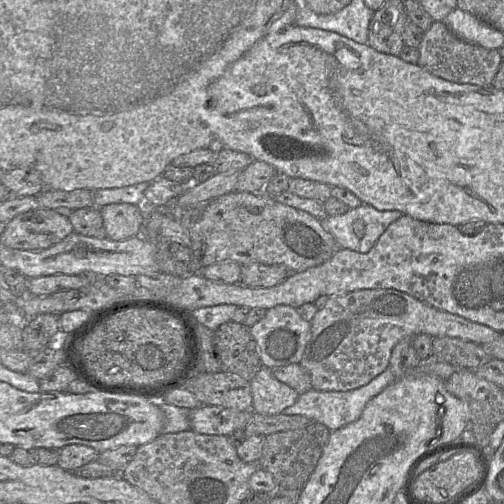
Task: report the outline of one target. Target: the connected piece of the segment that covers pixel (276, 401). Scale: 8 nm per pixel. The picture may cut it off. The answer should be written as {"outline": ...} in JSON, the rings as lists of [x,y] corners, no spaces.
{"outline":[[[262,366],[249,381],[251,387],[251,409],[262,415],[280,414],[285,408],[292,406],[299,394],[288,385],[278,381],[272,369]]]}

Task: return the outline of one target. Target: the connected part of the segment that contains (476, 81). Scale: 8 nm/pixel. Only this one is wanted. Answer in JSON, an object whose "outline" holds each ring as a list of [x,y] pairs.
{"outline":[[[433,21],[425,31],[417,48],[418,65],[431,74],[456,83],[468,83],[481,87],[492,86],[493,79],[502,63],[498,49],[488,49],[466,42],[456,36],[444,22]]]}

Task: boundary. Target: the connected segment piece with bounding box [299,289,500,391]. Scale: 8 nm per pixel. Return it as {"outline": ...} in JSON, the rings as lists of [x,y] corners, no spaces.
{"outline":[[[361,289],[353,292],[349,292],[342,295],[330,296],[325,305],[318,309],[314,315],[311,324],[311,337],[306,345],[303,357],[300,361],[300,365],[304,367],[310,374],[312,389],[317,391],[349,391],[357,389],[361,386],[369,383],[373,378],[382,373],[389,365],[392,349],[404,338],[412,338],[417,334],[427,334],[433,337],[453,337],[459,338],[464,341],[471,341],[475,344],[484,344],[497,339],[500,332],[489,328],[485,325],[478,324],[467,320],[461,316],[451,314],[445,311],[438,310],[417,298],[408,295],[407,293],[395,290],[395,289]]]}

